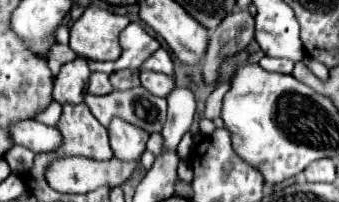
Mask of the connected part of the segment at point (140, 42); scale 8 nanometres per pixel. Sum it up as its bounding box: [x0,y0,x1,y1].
[87,24,161,74]

